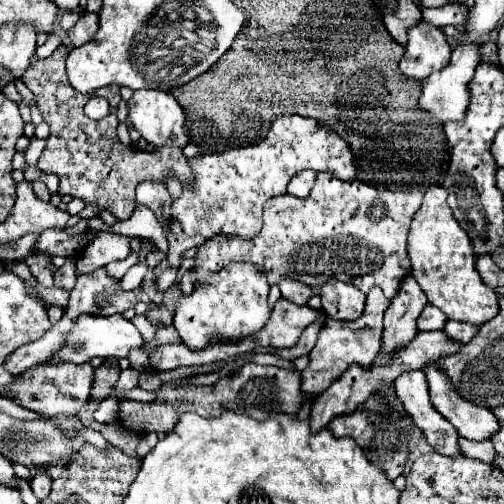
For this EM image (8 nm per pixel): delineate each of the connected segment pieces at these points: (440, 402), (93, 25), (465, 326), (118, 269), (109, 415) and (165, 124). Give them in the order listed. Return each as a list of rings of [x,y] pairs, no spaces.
[[[429,361],[423,367],[423,373],[427,375],[431,403],[461,437],[483,441],[491,439],[499,431],[497,417],[489,409],[471,405],[471,401],[463,401],[463,397],[451,389],[451,381],[447,381],[447,373],[439,369],[437,361]]]
[[[83,11],[81,17],[79,17],[79,21],[73,25],[73,29],[69,29],[67,35],[69,35],[71,43],[73,43],[75,47],[79,47],[79,45],[89,43],[89,41],[93,39],[93,35],[97,33],[97,29],[99,29],[97,13],[87,13],[87,11]]]
[[[447,321],[447,325],[443,327],[443,333],[455,341],[455,343],[461,343],[465,345],[467,341],[471,341],[471,337],[479,331],[479,327],[475,329],[475,325],[469,325],[469,323],[461,323],[461,321]]]
[[[131,251],[131,253],[129,253],[129,257],[126,259],[110,263],[105,266],[105,268],[107,273],[109,273],[113,279],[121,279],[129,268],[137,263],[137,259],[139,259],[139,255],[137,255],[135,251]]]
[[[107,397],[107,399],[103,399],[103,401],[99,403],[99,407],[97,407],[97,411],[93,413],[93,417],[95,417],[97,423],[113,423],[115,417],[117,417],[117,411],[119,411],[117,399],[115,399],[115,397]]]
[[[139,89],[129,99],[129,119],[133,127],[141,133],[141,137],[147,143],[153,143],[155,147],[179,147],[183,149],[187,145],[187,135],[183,131],[183,109],[177,103],[177,99],[161,89]]]

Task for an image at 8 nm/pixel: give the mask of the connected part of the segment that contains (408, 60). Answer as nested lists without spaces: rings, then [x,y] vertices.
[[[419,21],[409,29],[409,41],[405,47],[405,55],[399,61],[399,69],[403,75],[423,81],[433,71],[439,71],[447,65],[451,57],[451,45],[441,27],[429,25],[427,21]]]

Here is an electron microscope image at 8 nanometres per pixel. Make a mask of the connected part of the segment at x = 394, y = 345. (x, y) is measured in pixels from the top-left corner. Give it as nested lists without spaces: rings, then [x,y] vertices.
[[[407,275],[403,279],[403,287],[391,299],[389,309],[385,311],[385,331],[383,331],[383,349],[397,351],[415,337],[417,327],[415,321],[427,303],[425,293],[419,289],[417,281]]]

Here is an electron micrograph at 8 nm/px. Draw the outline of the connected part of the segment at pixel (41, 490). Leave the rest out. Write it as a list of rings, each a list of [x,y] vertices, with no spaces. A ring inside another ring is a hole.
[[[37,471],[37,475],[31,481],[31,489],[35,491],[39,501],[49,495],[49,491],[51,491],[51,477],[47,475],[47,471]]]

